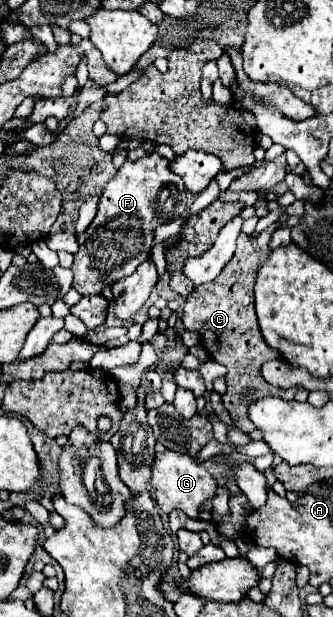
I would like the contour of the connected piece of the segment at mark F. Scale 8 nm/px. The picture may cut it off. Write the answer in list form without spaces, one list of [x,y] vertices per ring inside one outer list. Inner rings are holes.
[[[148,153],[138,161],[126,161],[114,181],[104,187],[98,213],[82,235],[84,245],[80,245],[72,263],[72,287],[80,295],[100,295],[102,285],[112,285],[130,275],[150,257],[154,229],[186,215],[186,195],[188,191],[182,185],[182,177],[170,169],[170,161],[162,155]]]

